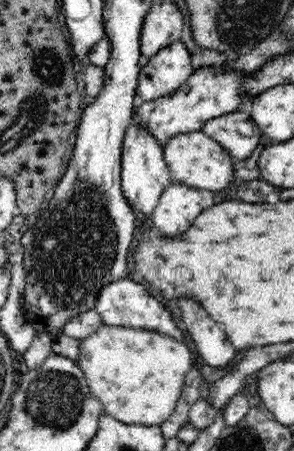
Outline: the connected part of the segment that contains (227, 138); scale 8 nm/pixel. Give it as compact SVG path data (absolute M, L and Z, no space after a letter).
M236 110L214 119L208 119L204 123L202 131L220 143L233 158L248 159L252 155L252 151L258 147L262 133L256 127L252 131L252 135L242 135L236 127L238 121L250 121L250 111L246 113Z

